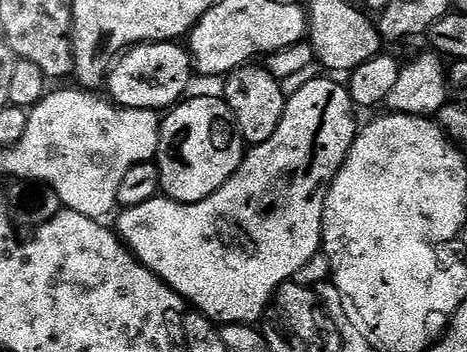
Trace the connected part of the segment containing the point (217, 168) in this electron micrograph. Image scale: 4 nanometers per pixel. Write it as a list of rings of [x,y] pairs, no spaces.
[[[208,97],[178,106],[165,121],[163,118],[157,124],[156,137],[152,140],[150,168],[156,174],[163,196],[178,202],[195,201],[228,174],[238,152],[233,130],[231,133],[228,125],[230,118],[225,106]]]

